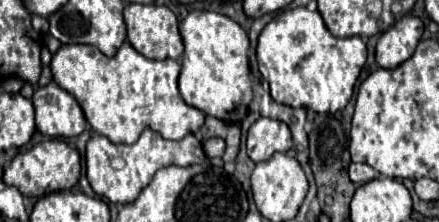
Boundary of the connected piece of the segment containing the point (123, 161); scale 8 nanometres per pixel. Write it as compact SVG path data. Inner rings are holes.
M145 130L139 140L131 146L127 144L113 144L101 134L93 134L87 142L87 154L85 154L85 168L87 168L87 180L95 194L105 196L113 204L129 204L133 202L139 192L151 182L153 174L163 166L191 166L191 164L203 164L207 160L201 142L187 134L181 140L165 140L161 134L153 130Z

